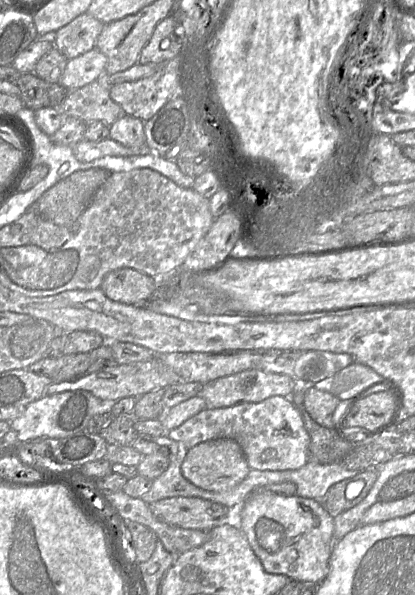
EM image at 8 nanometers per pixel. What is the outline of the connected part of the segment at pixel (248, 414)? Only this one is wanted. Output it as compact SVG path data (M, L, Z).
M272 396L261 402L258 402L258 403L241 403L241 404L230 406L230 407L222 407L222 408L215 408L215 409L205 408L202 411L200 411L197 414L190 417L189 419L187 419L184 423L182 423L177 428L174 428L174 429L166 432L166 435L170 439L172 439L176 442L182 443L187 450L201 442L205 442L205 441L209 441L209 440L220 439L220 438L232 439L241 446L241 448L245 454L245 457L246 457L247 464L248 464L249 468L253 469L253 470L262 470L262 471L296 470L296 469L299 469L302 466L304 466L309 461L310 439L309 439L308 433L304 426L303 417L302 417L300 411L297 409L297 407L294 405L292 400L290 399L290 397Z

